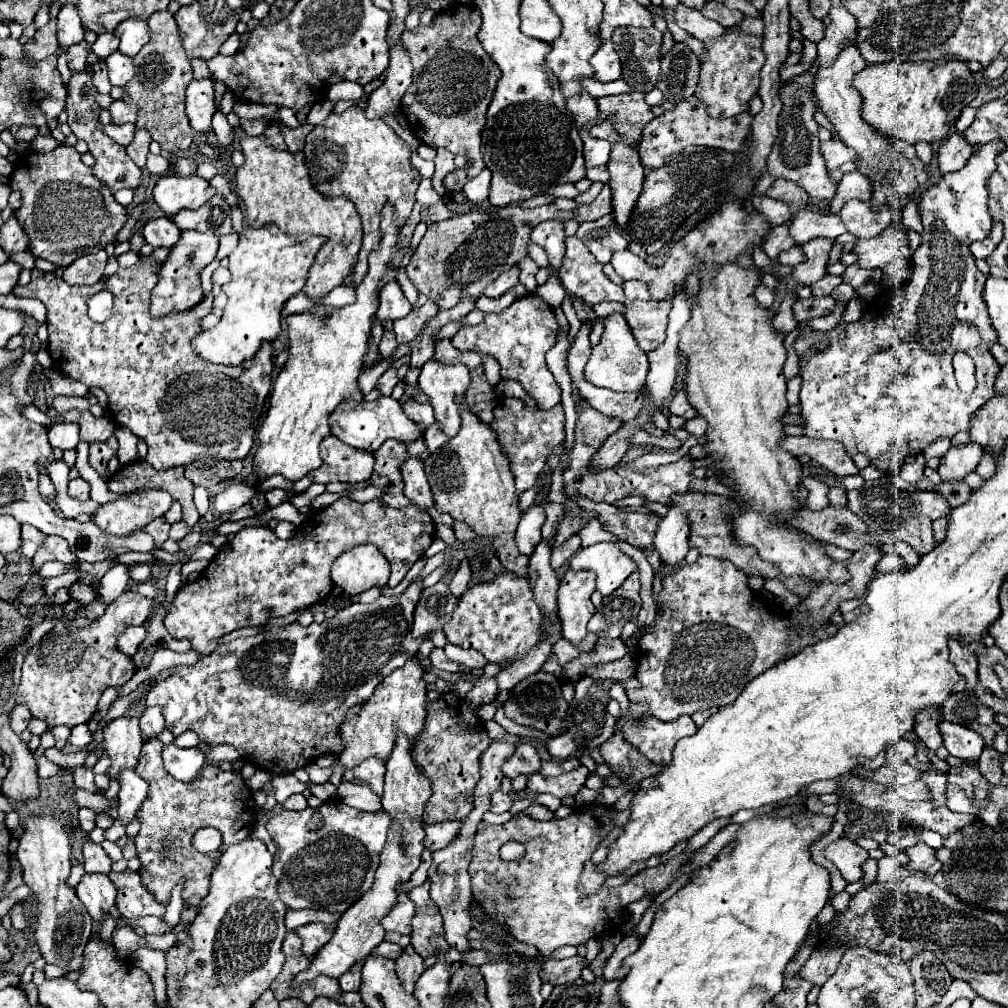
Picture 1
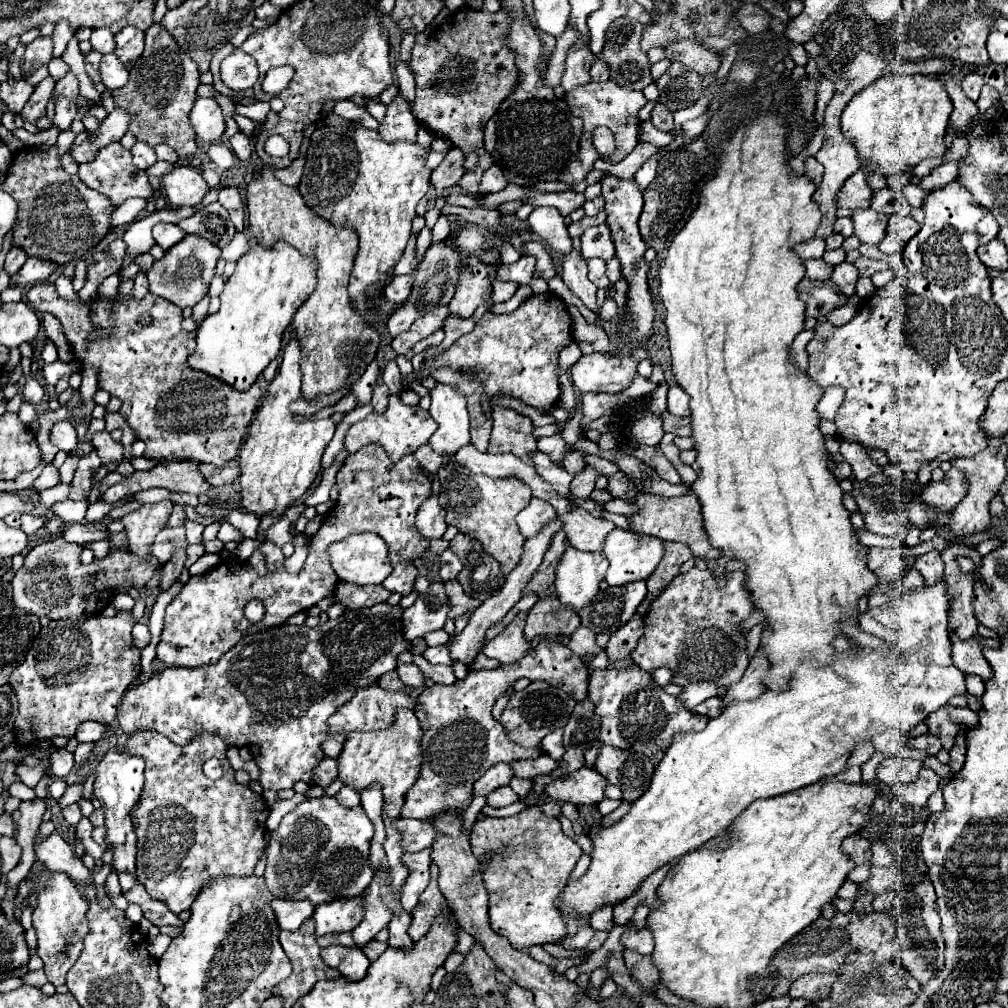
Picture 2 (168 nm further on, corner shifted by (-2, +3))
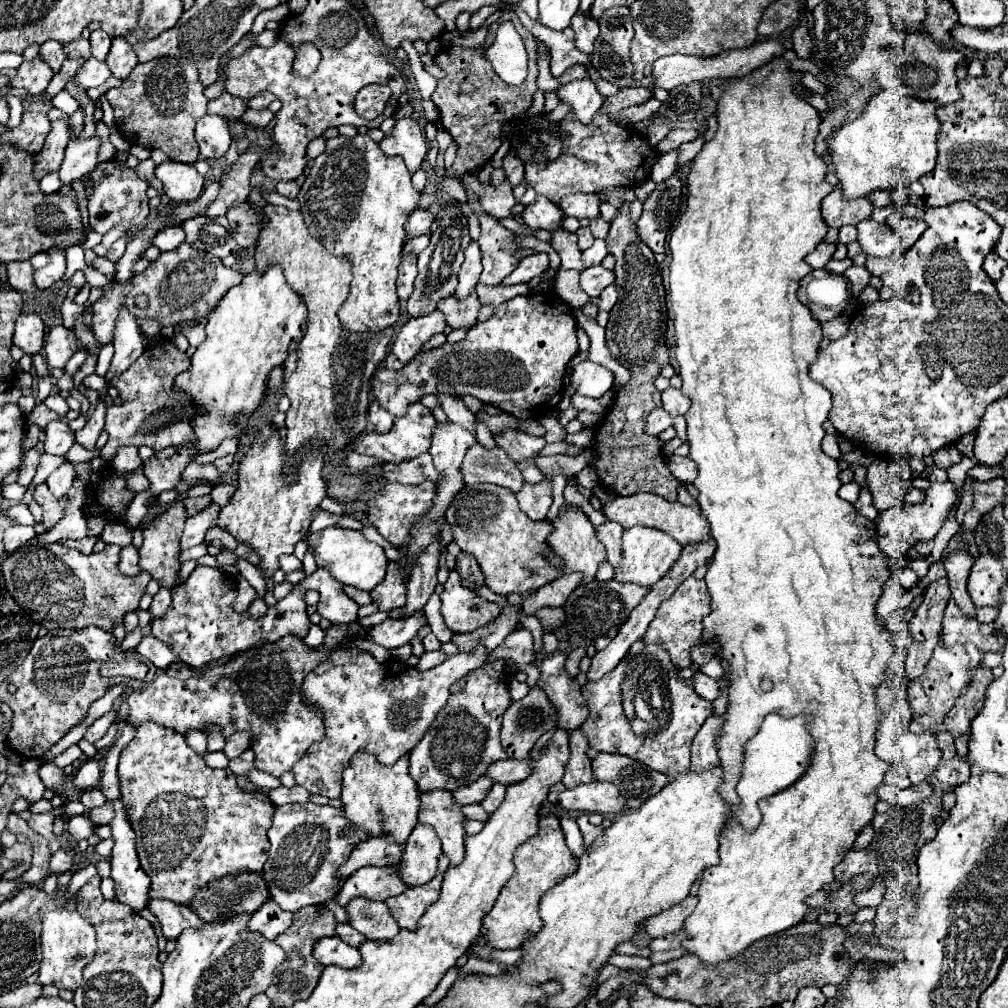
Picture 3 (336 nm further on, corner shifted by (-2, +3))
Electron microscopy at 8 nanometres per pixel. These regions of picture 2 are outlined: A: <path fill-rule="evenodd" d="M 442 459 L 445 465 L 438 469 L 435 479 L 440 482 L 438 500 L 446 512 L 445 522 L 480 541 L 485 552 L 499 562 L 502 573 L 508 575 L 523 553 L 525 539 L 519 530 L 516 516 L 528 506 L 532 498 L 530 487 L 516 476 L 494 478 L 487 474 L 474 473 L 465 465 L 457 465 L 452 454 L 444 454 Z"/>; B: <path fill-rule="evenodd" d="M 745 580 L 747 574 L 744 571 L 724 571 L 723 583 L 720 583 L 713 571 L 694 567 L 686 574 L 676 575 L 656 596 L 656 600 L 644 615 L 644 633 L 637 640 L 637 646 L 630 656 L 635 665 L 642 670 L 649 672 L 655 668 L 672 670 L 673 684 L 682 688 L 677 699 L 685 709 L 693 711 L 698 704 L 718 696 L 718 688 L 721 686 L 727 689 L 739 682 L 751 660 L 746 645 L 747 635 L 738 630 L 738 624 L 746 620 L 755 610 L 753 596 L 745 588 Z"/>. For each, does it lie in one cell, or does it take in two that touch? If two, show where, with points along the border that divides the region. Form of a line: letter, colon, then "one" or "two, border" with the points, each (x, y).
A: one
B: one

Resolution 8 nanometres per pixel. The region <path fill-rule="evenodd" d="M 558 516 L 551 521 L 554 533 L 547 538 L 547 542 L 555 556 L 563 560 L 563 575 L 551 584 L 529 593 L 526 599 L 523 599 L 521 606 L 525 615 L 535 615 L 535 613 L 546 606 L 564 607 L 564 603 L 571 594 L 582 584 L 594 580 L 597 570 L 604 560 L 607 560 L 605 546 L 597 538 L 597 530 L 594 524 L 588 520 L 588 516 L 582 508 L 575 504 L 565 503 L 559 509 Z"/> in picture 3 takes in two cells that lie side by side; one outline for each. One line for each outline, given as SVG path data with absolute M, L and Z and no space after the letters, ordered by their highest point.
M565 503L559 511L558 516L551 521L555 529L554 533L547 538L548 545L555 552L555 556L563 560L563 575L582 573L585 576L582 584L589 583L596 578L601 563L607 560L605 546L598 540L596 527L588 520L582 508L575 504Z
M582 573L561 575L561 578L553 580L551 584L529 593L523 599L521 606L525 615L535 615L535 613L546 606L564 607L564 603L571 594L583 583L585 576Z

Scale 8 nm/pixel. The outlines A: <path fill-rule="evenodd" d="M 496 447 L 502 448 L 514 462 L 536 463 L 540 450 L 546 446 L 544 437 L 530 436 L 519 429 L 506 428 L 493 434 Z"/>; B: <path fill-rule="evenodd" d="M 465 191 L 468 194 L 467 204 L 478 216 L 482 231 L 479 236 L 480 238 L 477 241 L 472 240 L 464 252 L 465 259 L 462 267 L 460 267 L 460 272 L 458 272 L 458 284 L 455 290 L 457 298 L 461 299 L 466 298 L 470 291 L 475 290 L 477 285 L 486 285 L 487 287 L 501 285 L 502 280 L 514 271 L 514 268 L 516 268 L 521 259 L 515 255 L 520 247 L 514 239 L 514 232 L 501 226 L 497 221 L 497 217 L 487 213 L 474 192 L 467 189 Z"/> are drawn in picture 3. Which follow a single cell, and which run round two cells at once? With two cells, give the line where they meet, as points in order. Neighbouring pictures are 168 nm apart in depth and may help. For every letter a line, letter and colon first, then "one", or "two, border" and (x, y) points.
A: one
B: two, border (477, 241), (482, 265), (478, 279), (479, 284)

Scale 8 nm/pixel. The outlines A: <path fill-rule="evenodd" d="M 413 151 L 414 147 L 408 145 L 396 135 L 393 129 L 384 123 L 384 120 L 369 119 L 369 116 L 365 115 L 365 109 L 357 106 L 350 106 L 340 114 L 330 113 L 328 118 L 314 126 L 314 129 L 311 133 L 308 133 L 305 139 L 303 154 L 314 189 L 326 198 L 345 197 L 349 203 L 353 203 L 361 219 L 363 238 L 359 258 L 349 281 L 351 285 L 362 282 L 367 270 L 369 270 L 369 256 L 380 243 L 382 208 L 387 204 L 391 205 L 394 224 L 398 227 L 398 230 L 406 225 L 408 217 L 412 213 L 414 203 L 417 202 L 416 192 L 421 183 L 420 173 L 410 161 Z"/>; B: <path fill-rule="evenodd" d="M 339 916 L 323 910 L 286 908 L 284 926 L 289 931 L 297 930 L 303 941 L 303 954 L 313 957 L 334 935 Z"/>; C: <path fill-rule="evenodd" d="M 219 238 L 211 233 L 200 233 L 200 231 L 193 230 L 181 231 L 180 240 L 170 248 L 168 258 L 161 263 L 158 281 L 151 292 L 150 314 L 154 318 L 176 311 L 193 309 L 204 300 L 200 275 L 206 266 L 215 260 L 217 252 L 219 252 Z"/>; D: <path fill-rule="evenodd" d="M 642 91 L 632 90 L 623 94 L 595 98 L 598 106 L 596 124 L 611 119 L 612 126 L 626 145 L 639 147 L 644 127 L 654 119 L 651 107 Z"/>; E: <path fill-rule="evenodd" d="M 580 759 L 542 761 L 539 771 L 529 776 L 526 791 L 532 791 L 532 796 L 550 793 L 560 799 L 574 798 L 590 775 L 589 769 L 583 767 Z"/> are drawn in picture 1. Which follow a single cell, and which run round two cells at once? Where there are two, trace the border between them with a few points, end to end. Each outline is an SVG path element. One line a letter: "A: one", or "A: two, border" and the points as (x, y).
A: one
B: two, border (336, 923), (308, 922), (296, 929)
C: one
D: one
E: two, border (580, 764), (568, 772), (557, 775), (544, 775), (537, 772)

